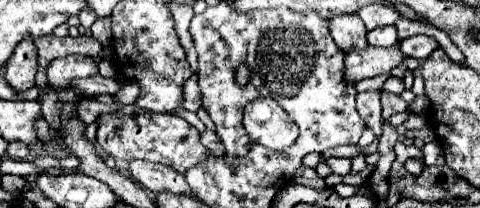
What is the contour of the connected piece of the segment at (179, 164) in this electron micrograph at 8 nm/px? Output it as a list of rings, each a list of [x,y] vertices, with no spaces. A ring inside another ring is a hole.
[[[119,110],[115,114],[103,114],[97,118],[97,142],[105,154],[119,160],[145,160],[167,164],[179,174],[191,170],[191,166],[199,164],[207,158],[209,150],[201,144],[197,128],[193,128],[187,120],[173,114],[155,114],[147,110]]]

